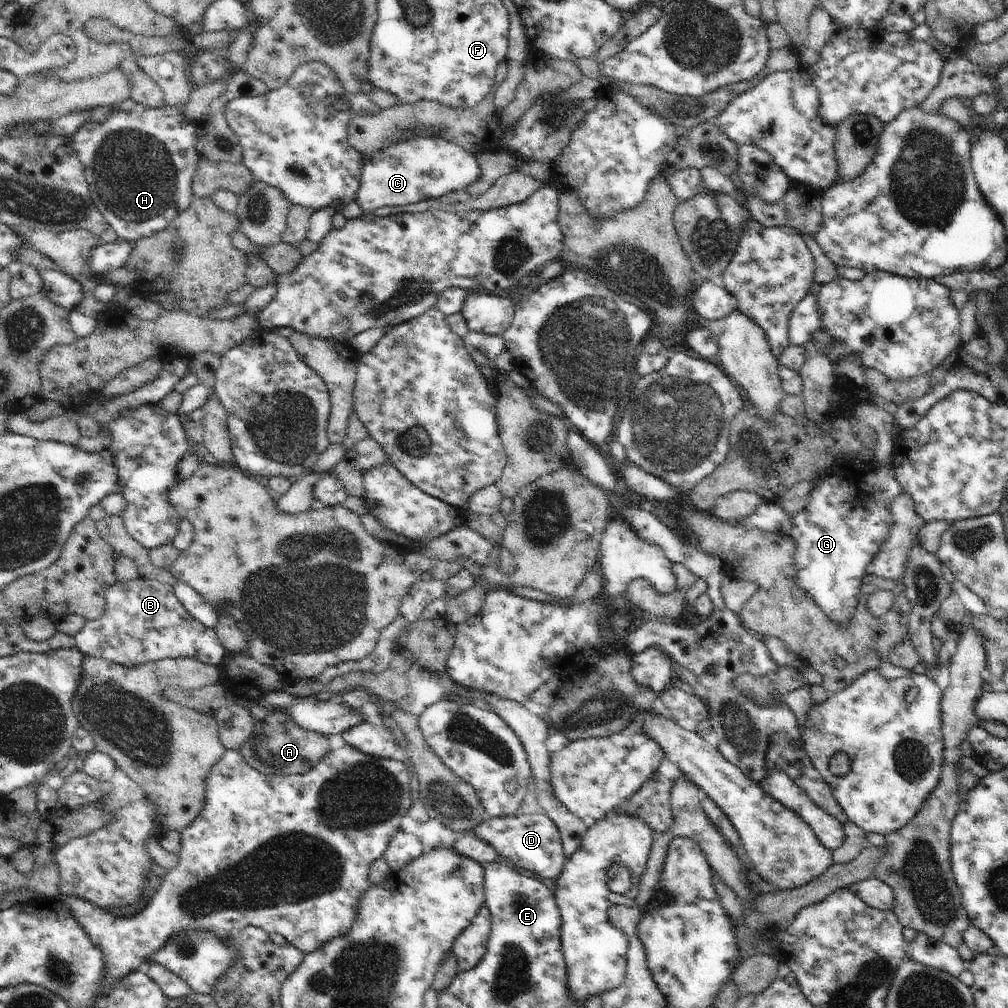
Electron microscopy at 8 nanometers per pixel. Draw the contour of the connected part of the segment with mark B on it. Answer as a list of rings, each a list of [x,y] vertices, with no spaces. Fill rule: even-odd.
[[[144,577],[117,581],[109,586],[104,614],[96,620],[86,621],[74,640],[75,646],[85,655],[102,657],[127,667],[165,658],[191,658],[219,667],[225,660],[225,648],[215,628],[208,628],[196,620],[180,604],[172,586]]]

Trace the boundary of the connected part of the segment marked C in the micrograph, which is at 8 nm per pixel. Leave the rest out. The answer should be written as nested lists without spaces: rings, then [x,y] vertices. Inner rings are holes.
[[[412,136],[380,150],[363,164],[355,200],[364,214],[373,213],[383,206],[411,205],[467,190],[480,174],[477,157],[455,142],[439,136]]]

